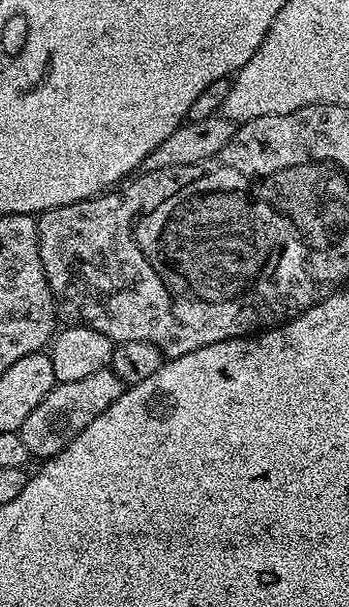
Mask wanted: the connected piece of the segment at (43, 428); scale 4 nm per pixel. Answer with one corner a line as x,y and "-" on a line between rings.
109,369
92,373
82,381
56,383
45,401
41,401
41,405
37,405
37,409
33,409
29,417
25,417
17,434
21,441
25,441
27,452
34,458
36,455
36,460
50,459
51,456
61,453
61,449
65,449
65,445
69,445
69,441
73,441
73,437
81,433
81,429
85,429
95,418
101,417
101,413
105,413
105,409
109,409
109,405
113,405
113,401
121,397
123,390
125,385
121,377
117,377
117,373

